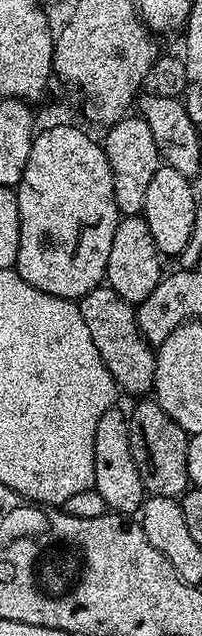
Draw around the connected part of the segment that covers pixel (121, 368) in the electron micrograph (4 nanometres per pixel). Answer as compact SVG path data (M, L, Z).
M109 285L97 286L92 292L77 299L80 316L84 316L84 324L88 324L88 332L92 335L92 344L100 352L100 360L113 376L119 391L134 396L146 396L154 388L154 356L155 347L151 346L140 332L138 315L131 303L124 301L120 295L111 290Z

